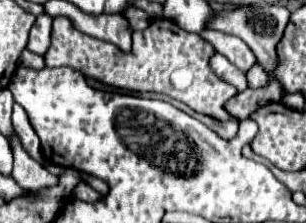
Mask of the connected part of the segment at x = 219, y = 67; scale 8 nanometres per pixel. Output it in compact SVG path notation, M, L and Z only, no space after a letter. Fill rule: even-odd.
M215 53L215 55L211 57L211 61L209 61L209 67L213 69L213 73L215 73L219 79L223 79L223 81L227 81L227 83L231 83L237 91L247 89L245 73L243 73L243 71L239 71L235 65L231 65L227 57L223 57L223 55Z

